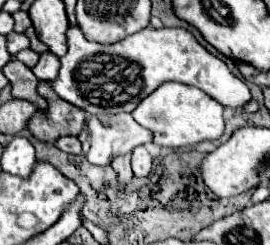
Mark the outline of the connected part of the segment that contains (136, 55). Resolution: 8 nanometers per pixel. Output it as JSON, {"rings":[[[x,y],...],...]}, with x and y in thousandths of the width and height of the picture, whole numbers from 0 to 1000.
{"rings":[[[600,110],[519,118],[511,135],[407,184],[326,167],[304,118],[252,118],[252,216],[222,241],[230,273],[193,331],[200,371],[267,429],[356,461],[481,461],[607,331],[719,347],[793,396],[830,437],[896,437],[926,412],[926,371],[844,265],[763,208],[696,118]]]}

